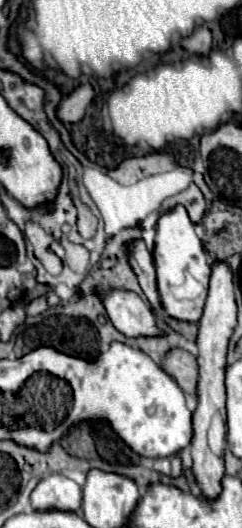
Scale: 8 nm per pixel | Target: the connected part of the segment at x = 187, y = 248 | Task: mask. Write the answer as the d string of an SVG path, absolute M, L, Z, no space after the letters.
M177 205L171 213L165 213L157 221L157 239L155 239L153 259L157 269L159 295L167 315L179 321L197 323L203 315L211 267L203 253L203 245L195 233L195 225L191 223L187 211L181 205Z

